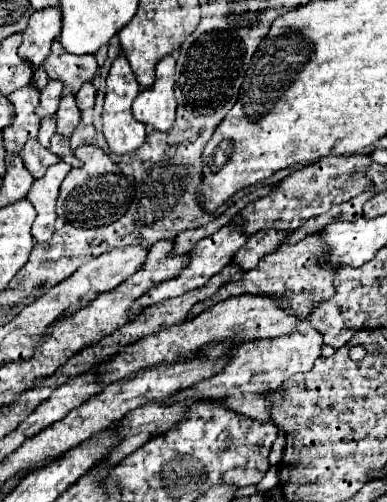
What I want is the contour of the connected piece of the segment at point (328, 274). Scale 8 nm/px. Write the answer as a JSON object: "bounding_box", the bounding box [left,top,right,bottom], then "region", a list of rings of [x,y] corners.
{"bounding_box":[210,234,334,320],"region":[[[312,234],[306,236],[304,240],[296,242],[296,244],[282,244],[278,250],[274,250],[272,254],[264,256],[258,266],[250,272],[246,272],[240,280],[232,280],[228,284],[224,284],[212,298],[210,304],[218,304],[230,296],[242,296],[242,294],[252,294],[252,296],[272,296],[278,306],[304,320],[308,318],[320,302],[326,302],[334,296],[334,270],[328,268],[320,268],[316,264],[316,256],[320,256],[320,252],[324,252],[324,242],[320,240],[320,234]]]}

